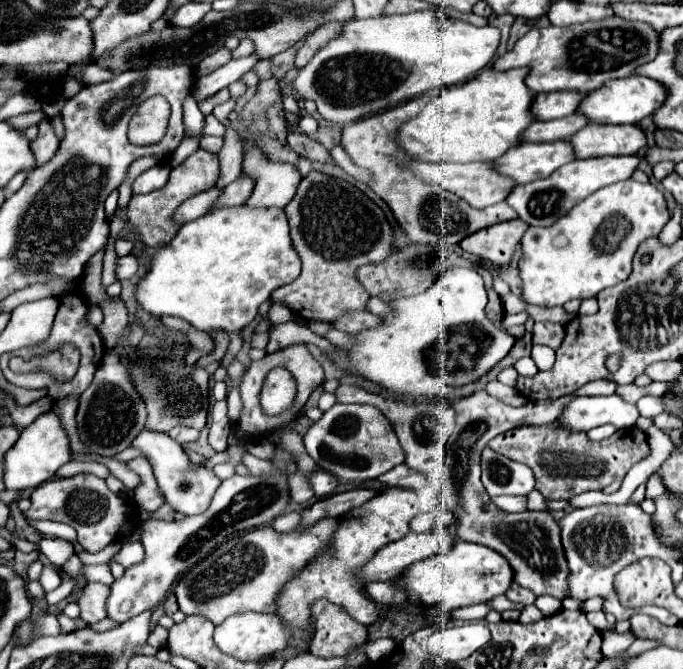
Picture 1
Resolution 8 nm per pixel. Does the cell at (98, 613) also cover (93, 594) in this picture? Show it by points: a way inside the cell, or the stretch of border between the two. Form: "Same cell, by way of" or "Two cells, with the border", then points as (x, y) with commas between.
Same cell, by way of (95, 604)

